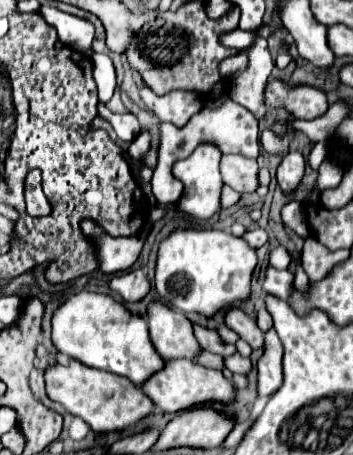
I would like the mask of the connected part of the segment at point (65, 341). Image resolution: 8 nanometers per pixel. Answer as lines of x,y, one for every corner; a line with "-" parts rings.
81,290
71,294
51,318
51,340
55,348
91,368
125,376
133,384
143,384
151,374
163,368
163,358
155,352
147,322
141,314
129,312
123,304
107,294

